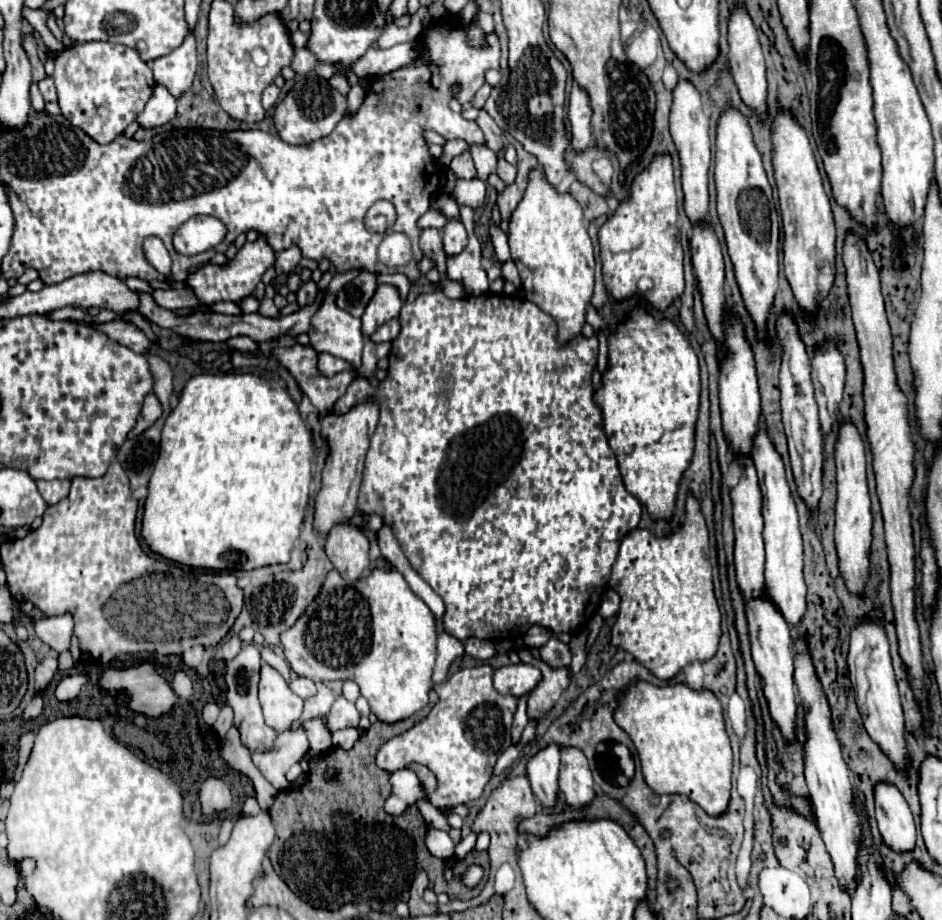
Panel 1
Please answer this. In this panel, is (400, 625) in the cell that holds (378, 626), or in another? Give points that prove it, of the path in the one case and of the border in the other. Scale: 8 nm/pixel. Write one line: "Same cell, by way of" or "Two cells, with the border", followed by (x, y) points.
Same cell, by way of (388, 619)

